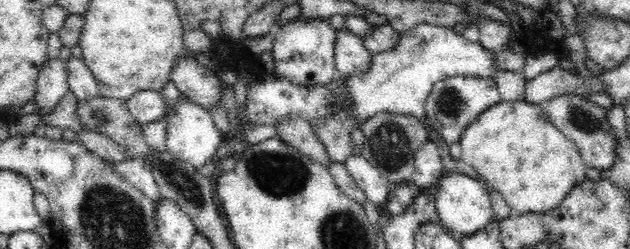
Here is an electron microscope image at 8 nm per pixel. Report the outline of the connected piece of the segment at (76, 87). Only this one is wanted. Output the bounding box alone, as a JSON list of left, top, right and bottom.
[64,55,100,100]

